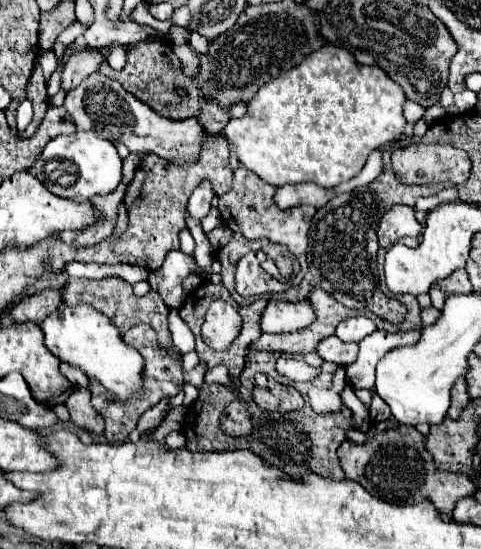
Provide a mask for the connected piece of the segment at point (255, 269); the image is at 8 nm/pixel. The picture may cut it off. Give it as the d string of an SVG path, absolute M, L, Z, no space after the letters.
M248 253L238 261L236 267L236 293L240 297L258 297L258 295L268 295L268 293L280 293L288 289L288 283L280 283L272 279L260 263L266 257L262 253Z

